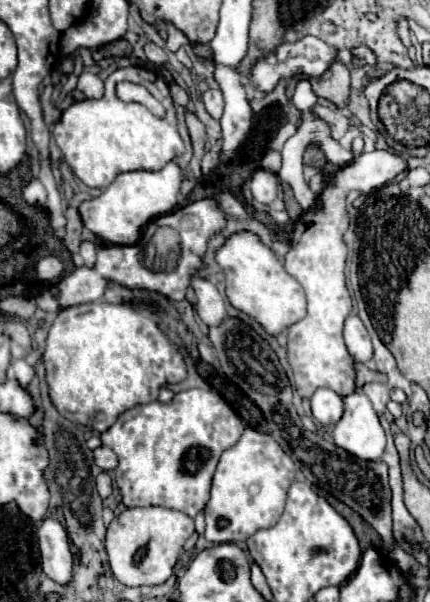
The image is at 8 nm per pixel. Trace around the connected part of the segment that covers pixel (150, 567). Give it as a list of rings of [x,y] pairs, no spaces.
[[[164,506],[126,508],[116,516],[106,534],[106,550],[114,576],[126,586],[164,584],[174,570],[184,542],[194,534],[194,520],[184,512]]]

